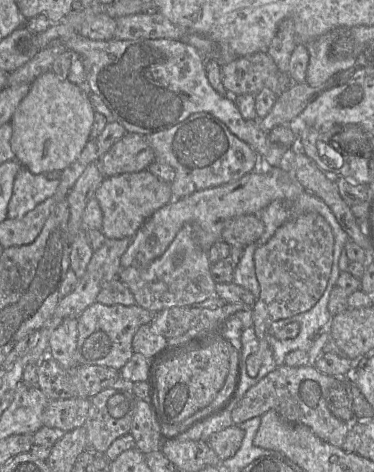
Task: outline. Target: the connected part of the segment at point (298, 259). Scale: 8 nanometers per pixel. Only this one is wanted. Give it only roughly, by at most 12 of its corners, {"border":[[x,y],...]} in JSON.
{"border":[[317,213],[254,251],[253,325],[309,311],[331,274],[334,236]]}

